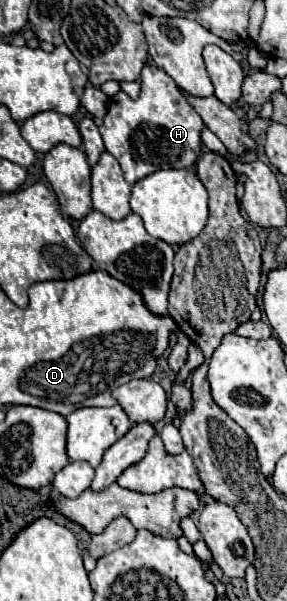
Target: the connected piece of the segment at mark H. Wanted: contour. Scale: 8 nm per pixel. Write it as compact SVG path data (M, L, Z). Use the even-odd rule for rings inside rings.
M145 66L143 68L143 78L141 78L141 94L133 100L125 92L117 92L115 96L109 98L109 110L105 114L105 122L99 128L105 148L109 154L117 158L121 164L121 170L125 174L125 180L129 184L135 184L139 178L145 178L151 172L163 170L163 168L189 168L197 162L199 152L201 152L201 134L203 120L199 114L189 106L177 84L157 66Z

